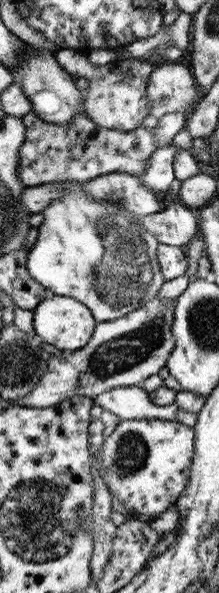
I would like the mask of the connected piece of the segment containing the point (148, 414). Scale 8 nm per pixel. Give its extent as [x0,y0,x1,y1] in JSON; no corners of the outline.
[93,386,196,428]

